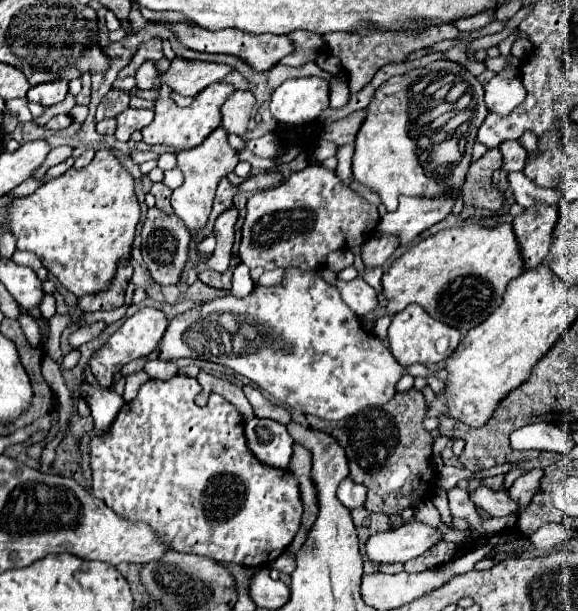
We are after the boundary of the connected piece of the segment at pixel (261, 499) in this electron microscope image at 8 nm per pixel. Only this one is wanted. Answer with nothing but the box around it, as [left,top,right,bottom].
[89,376,303,568]

